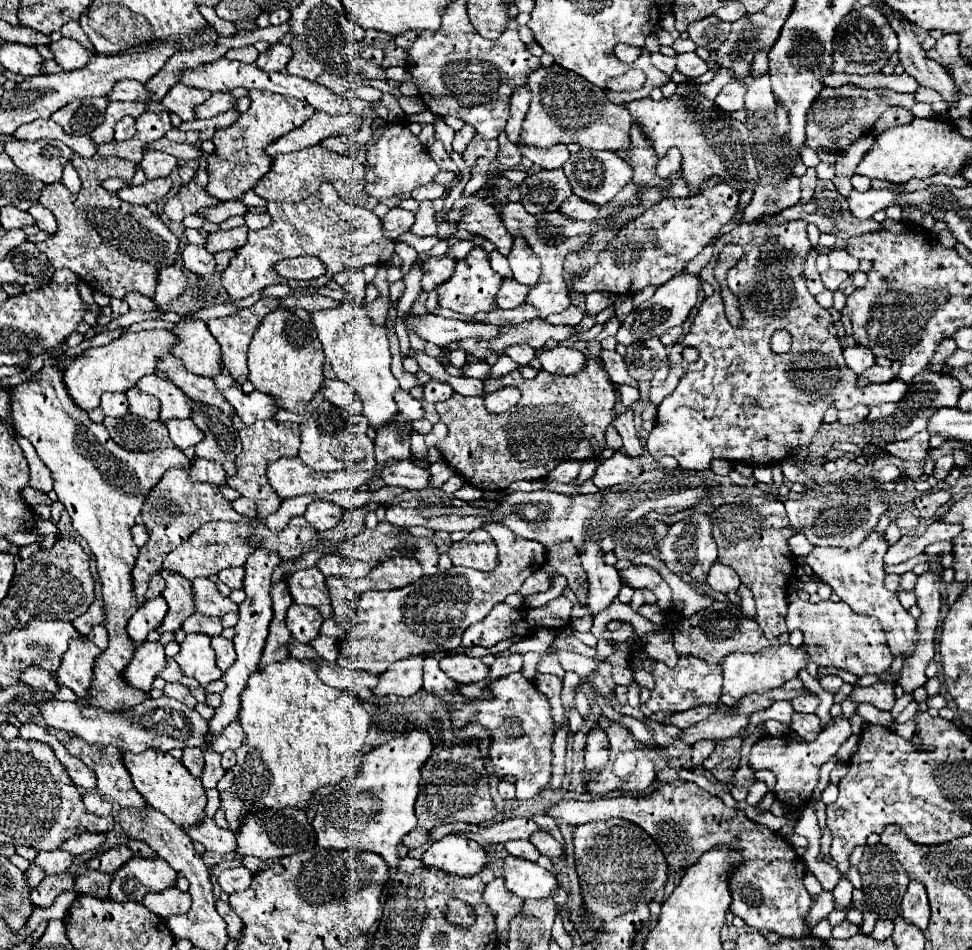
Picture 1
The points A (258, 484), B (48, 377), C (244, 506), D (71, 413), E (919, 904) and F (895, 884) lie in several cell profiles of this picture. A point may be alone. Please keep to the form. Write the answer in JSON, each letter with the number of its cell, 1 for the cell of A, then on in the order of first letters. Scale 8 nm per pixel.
{"A":1,"B":2,"C":3,"D":2,"E":4,"F":5}

